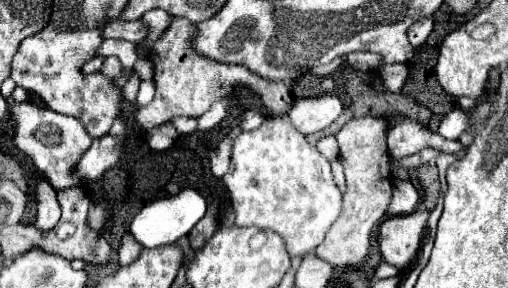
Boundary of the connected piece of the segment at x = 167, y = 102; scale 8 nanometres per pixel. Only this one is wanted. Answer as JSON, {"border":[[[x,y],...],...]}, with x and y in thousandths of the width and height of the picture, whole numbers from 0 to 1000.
{"border":[[[343,63],[335,97],[315,125],[315,139],[295,174],[295,201],[303,215],[307,333],[303,333],[303,347],[295,361],[280,368],[272,382],[272,396],[268,396],[268,417],[272,417],[272,431],[283,451],[295,451],[303,438],[327,431],[343,403],[390,410],[421,354],[453,340],[457,319],[469,299],[484,299],[500,326],[508,326],[531,403],[555,403],[555,396],[563,396],[575,375],[579,340],[575,340],[575,326],[571,326],[571,313],[567,313],[567,299],[559,285],[531,285],[531,278],[520,278],[520,271],[496,257],[480,229],[433,222],[433,215],[409,208],[402,194],[390,194],[378,174],[378,160],[370,153],[370,139],[378,139],[378,118],[382,118],[378,104],[382,104],[378,76],[370,76],[362,63]]]}

